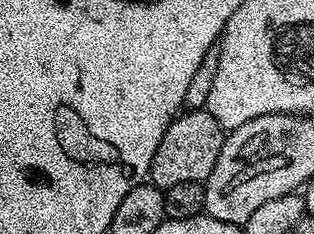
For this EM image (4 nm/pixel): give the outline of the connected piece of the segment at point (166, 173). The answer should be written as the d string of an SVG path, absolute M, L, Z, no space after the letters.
M181 111L170 122L166 134L162 134L162 142L158 142L158 150L154 150L147 179L155 188L167 190L182 183L199 184L207 180L210 170L214 170L214 162L218 162L218 154L222 154L226 132L211 111L188 111Z

